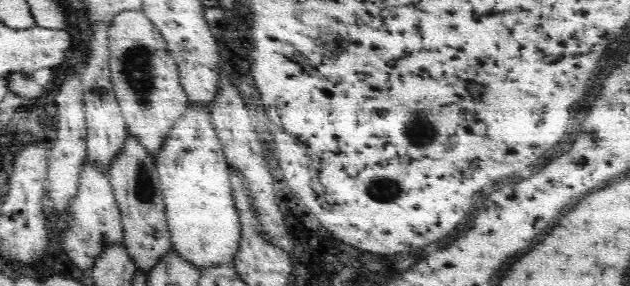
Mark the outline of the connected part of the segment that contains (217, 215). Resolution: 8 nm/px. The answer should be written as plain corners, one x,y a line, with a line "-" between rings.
189,102
185,112
177,119
177,125
172,125
169,135
161,146
161,149
157,152
157,157
155,158
155,165
162,185
162,196
166,207
166,222
168,223
168,229
170,229
170,241
172,241
174,251
180,253
180,256
184,258
184,261
192,263
194,267
198,267
200,270
212,265
233,264
234,255
237,253
241,241
241,222
239,221
239,216
233,201
233,193
229,181
228,163
225,159
222,145
217,137
214,125
212,125
210,113
206,113
202,107
196,107
196,105
192,105
192,103

